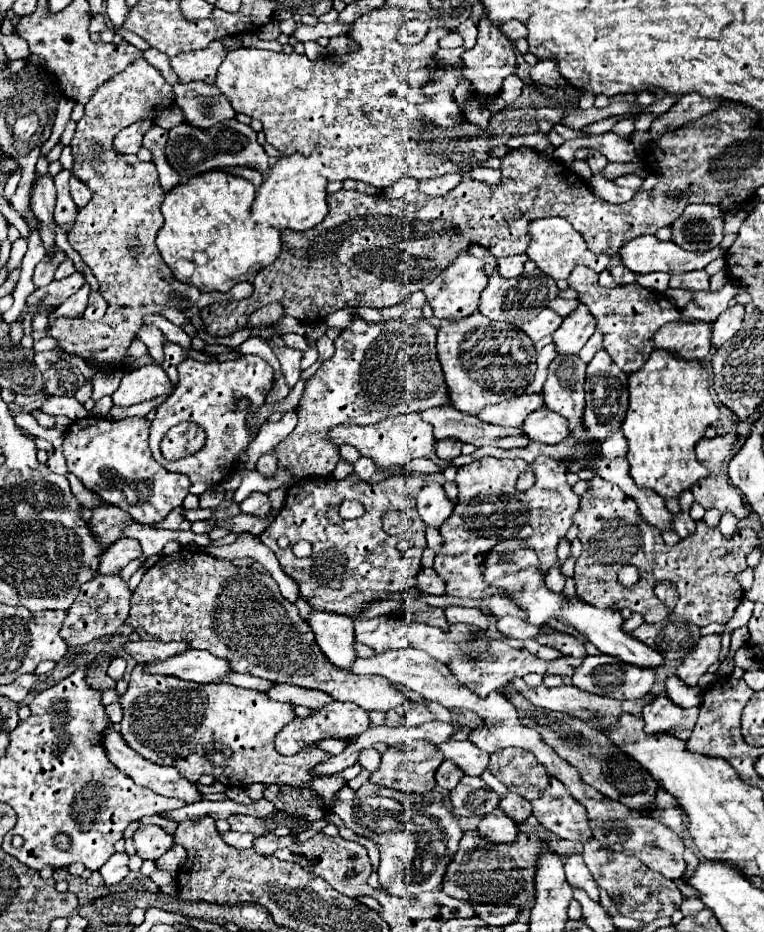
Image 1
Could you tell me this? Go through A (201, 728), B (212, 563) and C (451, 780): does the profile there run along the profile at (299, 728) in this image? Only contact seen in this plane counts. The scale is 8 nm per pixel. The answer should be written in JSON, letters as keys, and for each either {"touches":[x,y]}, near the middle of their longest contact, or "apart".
{"A":{"touches":[279,733]},"B":{"touches":[354,703]},"C":"apart"}

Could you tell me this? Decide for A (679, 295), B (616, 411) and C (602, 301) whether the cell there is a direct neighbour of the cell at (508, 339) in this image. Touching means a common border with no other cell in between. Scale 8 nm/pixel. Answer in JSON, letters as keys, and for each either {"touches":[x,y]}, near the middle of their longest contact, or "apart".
{"A":"apart","B":"apart","C":"apart"}

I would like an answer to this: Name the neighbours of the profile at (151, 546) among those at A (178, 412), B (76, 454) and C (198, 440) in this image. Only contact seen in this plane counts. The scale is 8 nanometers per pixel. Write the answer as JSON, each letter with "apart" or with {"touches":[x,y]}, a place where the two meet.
{"A":"apart","B":{"touches":[143,524]},"C":"apart"}

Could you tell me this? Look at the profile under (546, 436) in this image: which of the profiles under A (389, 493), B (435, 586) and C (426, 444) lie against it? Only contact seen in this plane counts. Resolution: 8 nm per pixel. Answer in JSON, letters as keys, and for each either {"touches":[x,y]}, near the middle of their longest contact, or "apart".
{"A":"apart","B":"apart","C":"apart"}

